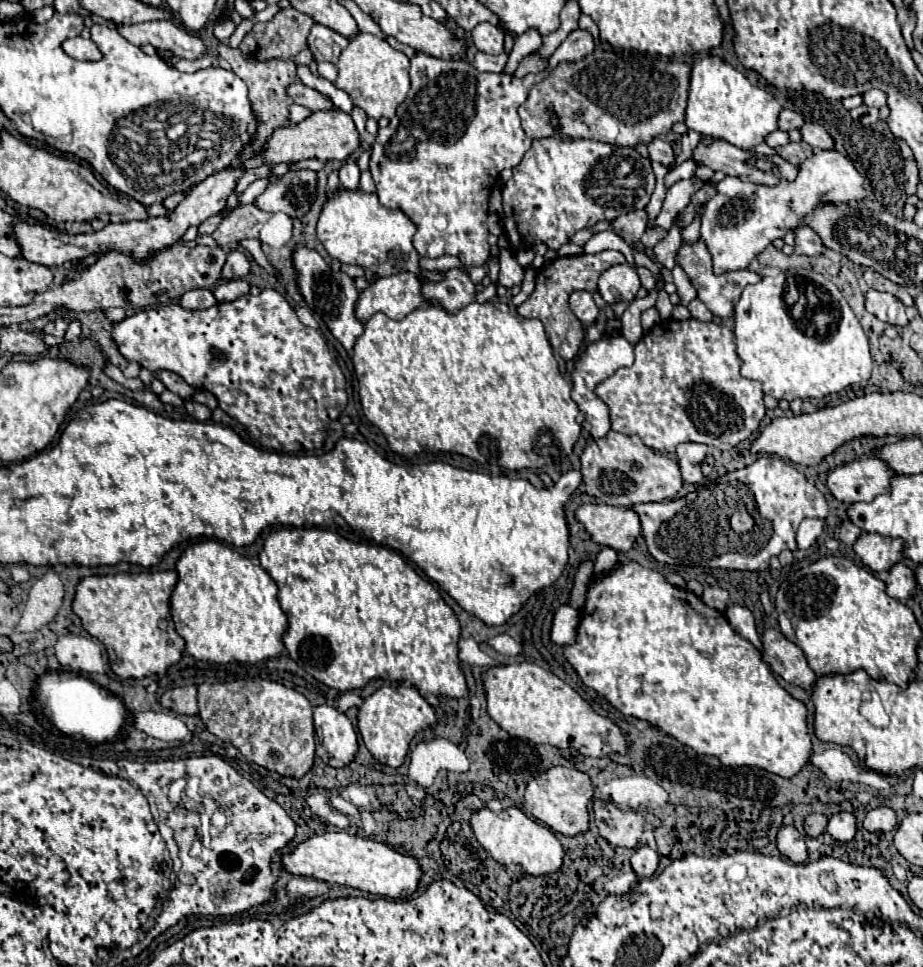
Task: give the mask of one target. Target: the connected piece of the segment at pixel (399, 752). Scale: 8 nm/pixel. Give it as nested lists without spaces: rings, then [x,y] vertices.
[[[405,683],[383,685],[381,689],[363,699],[357,715],[357,727],[365,747],[379,763],[385,763],[395,769],[403,765],[413,735],[421,729],[431,727],[435,721],[437,719],[433,707],[421,697],[421,693],[415,687],[409,687]]]

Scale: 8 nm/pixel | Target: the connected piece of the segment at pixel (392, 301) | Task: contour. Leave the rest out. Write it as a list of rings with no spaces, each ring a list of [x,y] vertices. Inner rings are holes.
[[[423,269],[421,275],[419,273],[411,273],[411,271],[403,271],[403,273],[397,273],[397,275],[389,275],[389,277],[381,277],[377,279],[371,287],[367,287],[365,291],[361,291],[361,297],[357,301],[357,309],[355,309],[355,315],[359,321],[367,321],[371,315],[375,313],[385,313],[387,317],[391,319],[403,319],[407,317],[411,311],[423,307],[425,303],[429,303],[429,299],[423,297],[423,279],[425,281],[441,281],[443,279],[443,273],[441,271],[427,271]]]

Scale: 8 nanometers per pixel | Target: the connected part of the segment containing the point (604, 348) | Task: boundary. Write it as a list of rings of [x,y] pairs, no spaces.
[[[607,335],[603,339],[599,339],[597,343],[585,343],[583,351],[577,355],[575,359],[575,369],[571,373],[571,381],[573,381],[573,389],[571,389],[571,397],[577,403],[579,409],[585,411],[585,419],[591,423],[593,427],[593,437],[601,439],[605,437],[605,433],[611,429],[611,421],[609,421],[609,407],[603,399],[597,397],[595,387],[611,377],[619,367],[631,367],[633,365],[633,345],[623,337],[623,335]]]

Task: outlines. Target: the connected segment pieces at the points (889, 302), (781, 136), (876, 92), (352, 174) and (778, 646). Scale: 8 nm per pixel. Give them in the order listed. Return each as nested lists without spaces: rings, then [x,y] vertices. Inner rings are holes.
[[[869,289],[865,293],[865,309],[873,313],[877,319],[891,323],[891,325],[907,325],[907,315],[905,315],[905,305],[883,291]]]
[[[773,131],[765,137],[765,143],[769,147],[777,147],[777,145],[787,145],[789,143],[789,135],[785,131]]]
[[[871,89],[871,91],[863,93],[863,103],[869,105],[869,107],[877,107],[879,109],[879,107],[887,105],[887,95],[881,89]]]
[[[345,163],[339,169],[339,179],[345,189],[357,189],[359,187],[359,167],[357,163]]]
[[[767,627],[761,635],[761,643],[763,643],[761,657],[765,659],[765,663],[771,665],[771,669],[777,675],[781,675],[787,683],[803,687],[805,691],[813,687],[813,683],[817,681],[817,675],[807,665],[803,651],[789,639],[785,639],[781,631]]]

